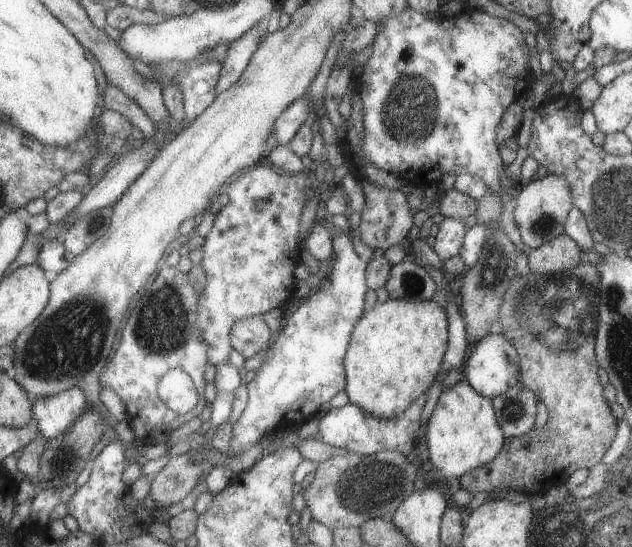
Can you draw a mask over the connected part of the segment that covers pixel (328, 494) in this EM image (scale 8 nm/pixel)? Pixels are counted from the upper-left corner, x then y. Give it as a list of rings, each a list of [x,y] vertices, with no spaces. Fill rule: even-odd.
[[[379,452],[375,456],[363,454],[339,454],[321,462],[315,470],[313,482],[303,490],[307,508],[313,520],[329,528],[361,528],[369,520],[383,518],[393,520],[395,510],[413,494],[415,470],[405,462],[401,454]]]

